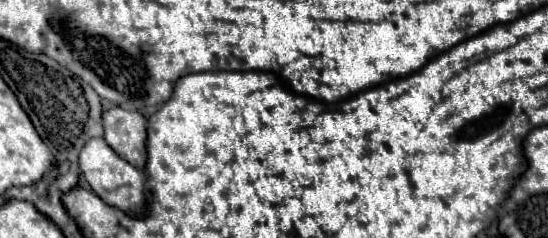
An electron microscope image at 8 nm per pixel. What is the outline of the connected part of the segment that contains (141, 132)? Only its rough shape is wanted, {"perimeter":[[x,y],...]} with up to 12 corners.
{"perimeter":[[103,111],[103,139],[125,161],[145,165],[145,117]]}

